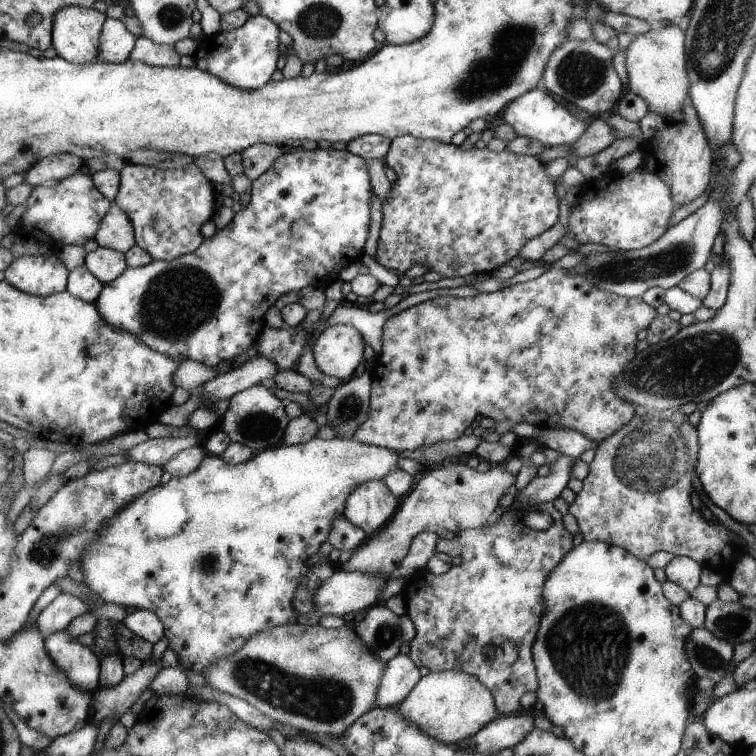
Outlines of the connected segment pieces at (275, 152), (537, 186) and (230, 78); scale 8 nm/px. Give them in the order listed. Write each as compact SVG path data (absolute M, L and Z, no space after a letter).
M256 143L240 152L242 157L245 175L254 180L264 171L267 171L273 162L284 154L282 148L284 145L274 143Z
M402 135L391 139L391 145L384 158L386 166L390 166L397 174L392 183L389 195L383 200L383 221L381 233L376 245L375 260L384 268L403 276L406 271L416 265L422 265L430 271L438 272L442 278L454 278L455 276L466 276L467 274L490 274L496 268L502 267L508 260L519 256L522 247L533 238L540 236L549 228L552 228L558 220L558 198L554 200L554 182L548 178L544 166L532 155L521 155L504 150L501 152L491 151L488 147L483 149L473 147L471 150L461 150L454 143L445 143L441 140L419 139L412 135Z
M263 14L249 16L240 28L220 30L212 36L203 36L193 54L196 68L212 73L233 87L258 90L270 81L270 78L273 78L272 74L276 72L276 62L281 55L278 50L280 46L278 34L280 34L279 25L267 16Z

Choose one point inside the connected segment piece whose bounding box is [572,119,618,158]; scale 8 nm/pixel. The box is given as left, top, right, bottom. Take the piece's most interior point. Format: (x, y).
(599, 135)

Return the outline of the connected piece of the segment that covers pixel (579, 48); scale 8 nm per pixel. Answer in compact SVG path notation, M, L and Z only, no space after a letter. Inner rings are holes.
M568 39L550 56L543 74L544 86L548 92L562 96L590 114L610 112L622 96L622 82L612 66L612 56L614 52L606 43L599 43L596 39Z

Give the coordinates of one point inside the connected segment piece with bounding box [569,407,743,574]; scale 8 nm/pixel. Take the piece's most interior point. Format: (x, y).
(637, 494)

